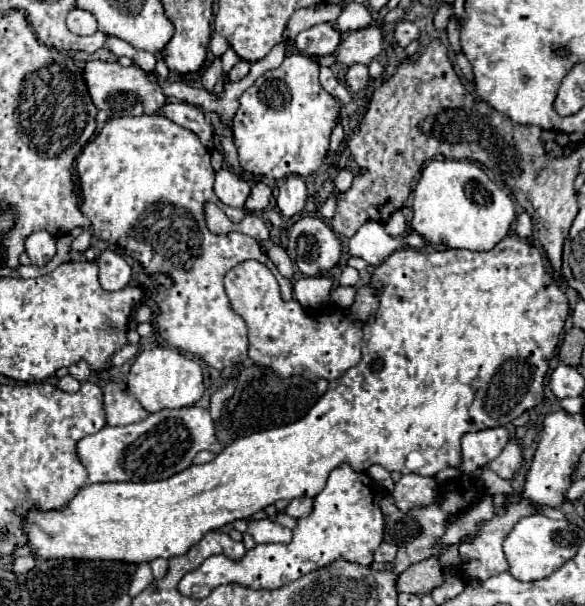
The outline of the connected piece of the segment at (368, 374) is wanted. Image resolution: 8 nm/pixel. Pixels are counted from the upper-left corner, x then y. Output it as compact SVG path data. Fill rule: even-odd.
M508 235L502 239L494 249L484 253L462 251L462 249L442 249L432 253L422 253L416 249L400 249L394 251L382 265L378 265L366 283L376 299L378 309L376 317L370 323L362 325L362 361L348 369L342 377L334 379L326 393L318 399L318 403L296 423L286 427L274 427L260 433L252 433L248 437L236 439L234 443L226 445L214 461L204 465L190 465L186 471L172 475L170 479L152 481L152 483L96 483L86 485L78 491L78 495L62 509L62 511L48 511L38 513L30 511L24 519L24 529L28 531L28 547L36 551L42 559L102 559L102 561L126 561L126 563L148 563L158 557L176 557L188 553L192 545L196 545L208 531L220 529L236 519L248 519L256 511L274 505L278 499L294 499L294 497L316 497L326 481L328 473L338 467L340 463L348 461L354 471L366 471L370 465L378 463L388 471L398 471L401 474L415 473L434 477L438 471L446 467L456 467L460 463L460 437L468 431L480 431L490 427L506 427L514 419L518 419L524 411L540 405L544 401L544 377L550 369L550 361L554 357L556 345L560 341L560 333L564 329L564 321L568 317L568 299L564 291L558 287L554 277L546 273L542 253L530 245L526 239L518 235Z

